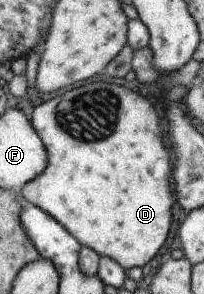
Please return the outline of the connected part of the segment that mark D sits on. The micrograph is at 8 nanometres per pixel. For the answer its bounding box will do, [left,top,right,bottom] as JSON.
[20,82,174,270]

